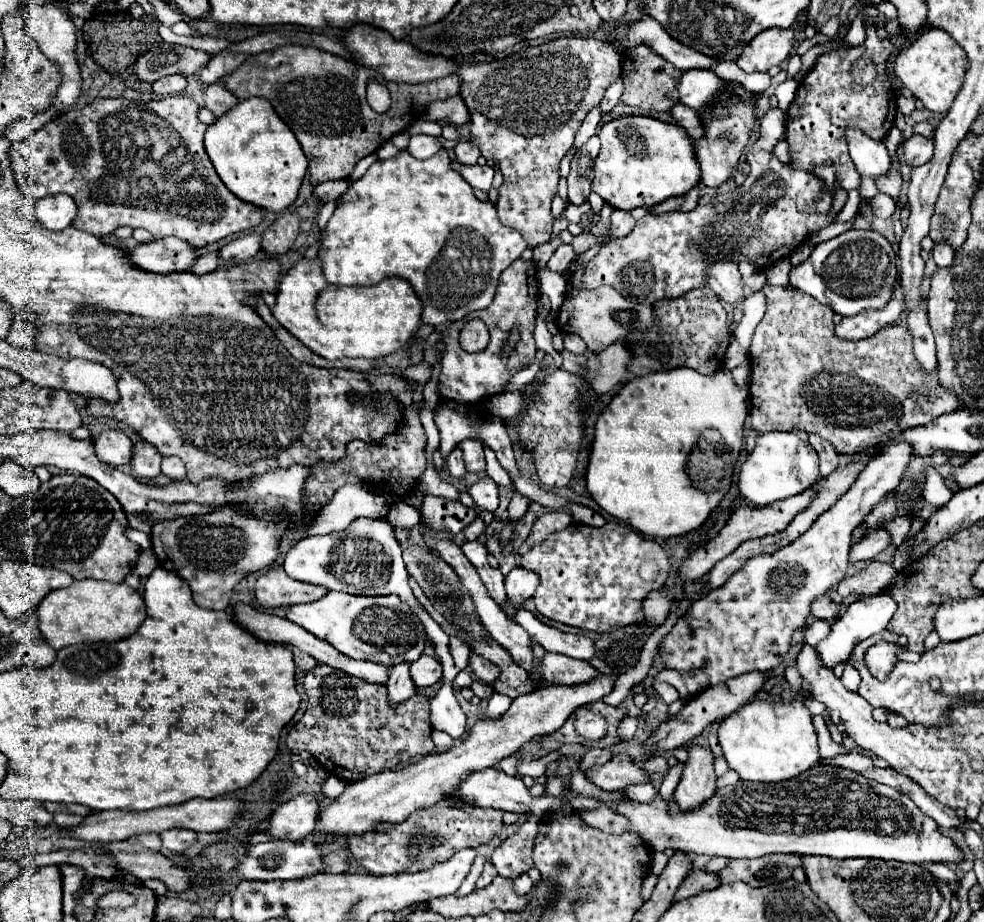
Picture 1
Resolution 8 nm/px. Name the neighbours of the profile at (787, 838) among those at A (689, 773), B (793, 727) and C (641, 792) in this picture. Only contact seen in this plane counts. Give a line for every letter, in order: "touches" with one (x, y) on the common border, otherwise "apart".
A: touches (693, 809)
B: touches (781, 781)
C: touches (642, 802)

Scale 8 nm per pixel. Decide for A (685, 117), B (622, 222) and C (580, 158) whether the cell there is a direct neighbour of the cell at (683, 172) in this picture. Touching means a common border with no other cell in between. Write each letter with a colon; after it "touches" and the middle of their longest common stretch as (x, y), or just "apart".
A: touches (686, 130)
B: touches (623, 209)
C: touches (594, 162)

